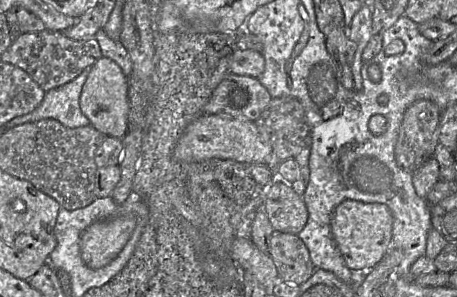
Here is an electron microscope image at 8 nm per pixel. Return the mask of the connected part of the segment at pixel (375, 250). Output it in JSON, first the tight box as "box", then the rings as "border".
{"box":[331,200,393,273],"border":[[[344,200],[333,211],[331,232],[346,266],[355,273],[373,268],[391,247],[393,215],[382,203]]]}

